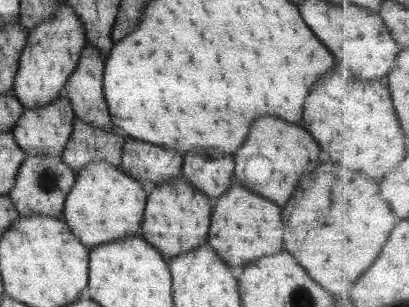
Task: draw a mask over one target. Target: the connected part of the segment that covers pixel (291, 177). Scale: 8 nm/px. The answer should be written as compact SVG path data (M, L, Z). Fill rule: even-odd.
M260 116L258 120L252 122L248 136L246 136L244 144L234 152L234 158L236 158L234 160L236 180L234 182L256 192L256 195L282 206L294 192L298 180L302 178L304 164L306 164L306 172L310 172L316 166L318 146L310 138L310 134L306 134L306 130L302 130L294 124L288 124L280 118L274 118L274 116ZM250 156L262 156L266 160L260 160L264 164L258 164L258 160L248 160Z

